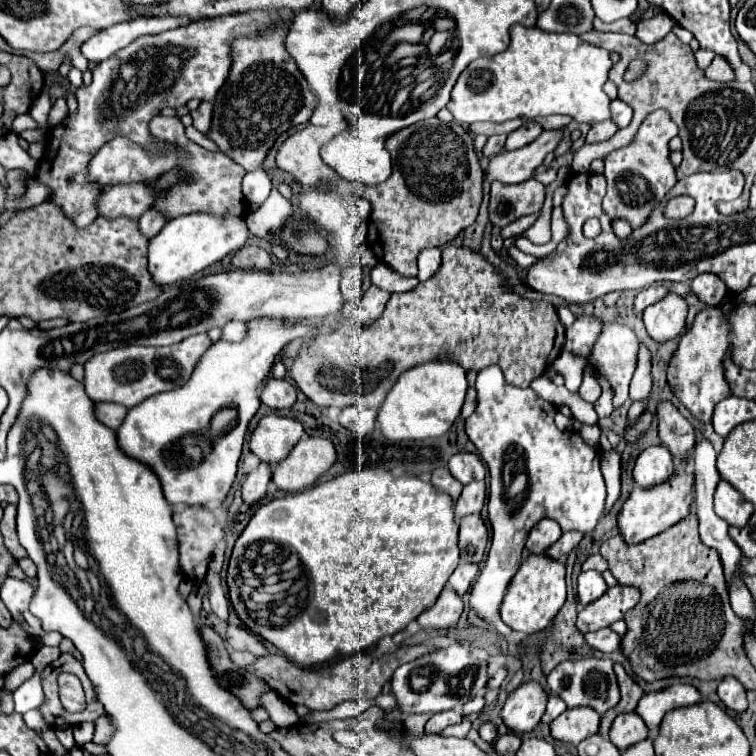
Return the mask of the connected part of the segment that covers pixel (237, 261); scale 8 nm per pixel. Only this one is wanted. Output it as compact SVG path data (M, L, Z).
M243 245L231 259L237 269L269 269L271 255L257 245Z

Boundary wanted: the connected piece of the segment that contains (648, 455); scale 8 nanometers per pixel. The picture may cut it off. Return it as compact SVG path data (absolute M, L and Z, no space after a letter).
M657 445L657 447L645 449L637 457L635 469L633 469L633 479L639 487L649 489L649 487L661 485L667 479L671 479L671 473L675 473L673 457L671 457L669 449L665 449L663 445Z

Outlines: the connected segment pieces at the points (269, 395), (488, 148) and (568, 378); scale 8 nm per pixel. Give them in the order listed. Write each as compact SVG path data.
M269 379L261 391L261 401L273 409L285 409L295 403L295 389L285 379Z
M493 135L493 137L489 137L485 147L483 147L483 155L485 157L493 157L493 155L501 153L505 149L505 139L507 139L507 135Z
M563 351L553 361L553 369L565 377L565 387L573 393L577 393L577 389L583 381L585 367L587 367L587 359L583 359L581 355L573 355L571 351Z

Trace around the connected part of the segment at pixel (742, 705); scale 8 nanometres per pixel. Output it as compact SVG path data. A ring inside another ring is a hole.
M725 677L717 687L717 695L727 709L733 709L733 711L739 711L739 713L747 709L745 687L735 677Z

